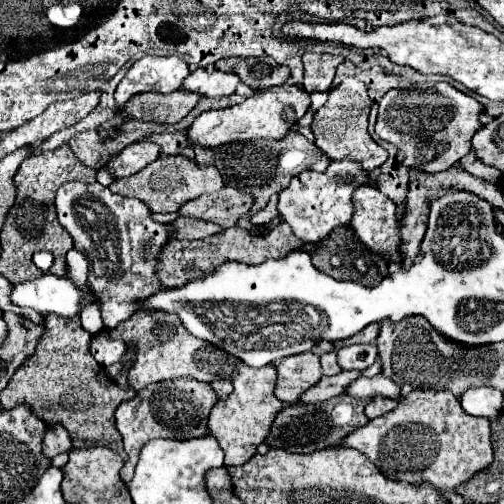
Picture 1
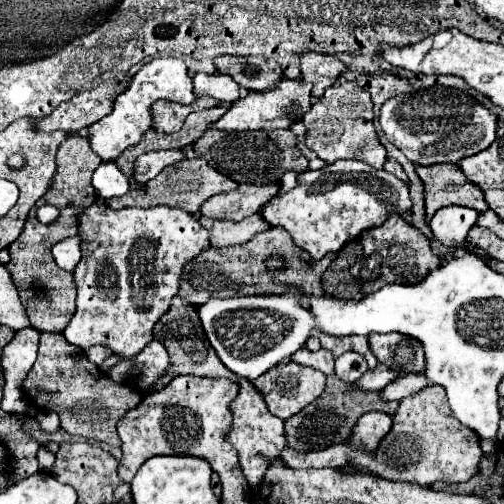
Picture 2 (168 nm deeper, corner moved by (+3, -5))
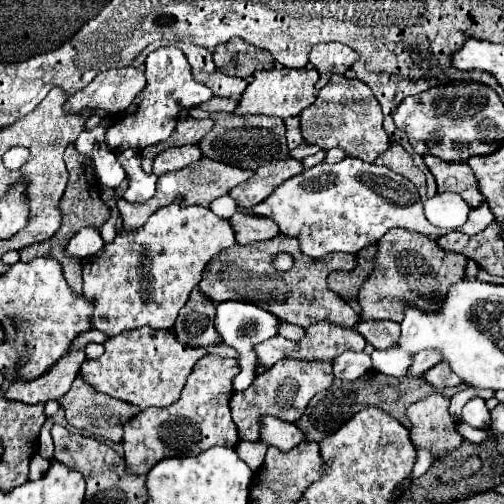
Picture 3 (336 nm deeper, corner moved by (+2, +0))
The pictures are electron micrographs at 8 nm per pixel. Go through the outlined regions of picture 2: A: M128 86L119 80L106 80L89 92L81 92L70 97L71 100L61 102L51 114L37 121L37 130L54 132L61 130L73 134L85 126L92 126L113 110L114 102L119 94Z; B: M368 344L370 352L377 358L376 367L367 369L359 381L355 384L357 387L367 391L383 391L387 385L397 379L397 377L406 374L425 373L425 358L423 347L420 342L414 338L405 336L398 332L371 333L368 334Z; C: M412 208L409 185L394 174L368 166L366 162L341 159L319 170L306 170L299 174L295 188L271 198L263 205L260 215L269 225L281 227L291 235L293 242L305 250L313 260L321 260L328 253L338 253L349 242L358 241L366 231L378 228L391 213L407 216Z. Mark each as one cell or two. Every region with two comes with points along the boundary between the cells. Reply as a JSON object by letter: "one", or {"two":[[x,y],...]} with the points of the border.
{"A":"one","B":{"two":[[378,363],[384,363],[401,373]]},"C":"one"}

